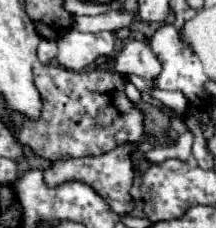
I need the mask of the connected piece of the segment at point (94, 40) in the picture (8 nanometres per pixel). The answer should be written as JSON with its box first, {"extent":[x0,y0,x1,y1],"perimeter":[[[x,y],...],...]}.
{"extent":[56,30,114,70],"perimeter":[[[72,30],[58,40],[56,60],[68,70],[82,70],[90,66],[98,56],[110,56],[112,52],[114,52],[114,32],[84,34]]]}

